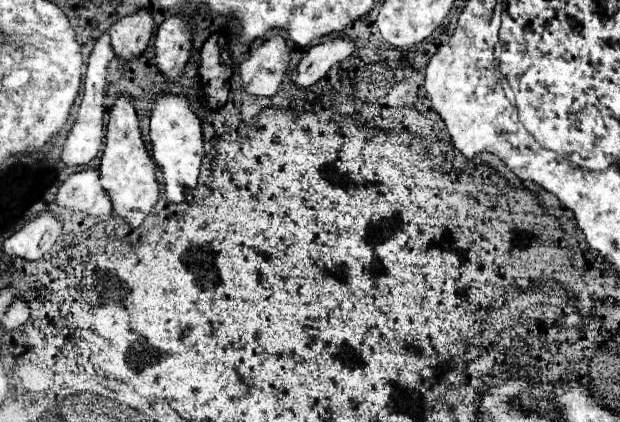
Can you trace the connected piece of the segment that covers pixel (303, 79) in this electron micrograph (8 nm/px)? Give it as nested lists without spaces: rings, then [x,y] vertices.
[[[348,37],[330,39],[330,41],[324,41],[324,43],[318,43],[318,45],[306,49],[300,65],[296,67],[294,83],[300,87],[314,85],[328,73],[328,69],[334,63],[344,61],[348,55],[352,55],[354,49],[356,49],[356,45]]]

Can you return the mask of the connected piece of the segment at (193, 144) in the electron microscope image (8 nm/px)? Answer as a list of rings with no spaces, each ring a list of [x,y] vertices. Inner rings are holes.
[[[160,93],[154,101],[152,117],[150,117],[150,139],[152,139],[152,157],[158,167],[164,171],[164,187],[166,199],[172,203],[184,201],[184,193],[196,187],[196,179],[202,167],[204,151],[204,123],[192,109],[192,99],[186,93]]]

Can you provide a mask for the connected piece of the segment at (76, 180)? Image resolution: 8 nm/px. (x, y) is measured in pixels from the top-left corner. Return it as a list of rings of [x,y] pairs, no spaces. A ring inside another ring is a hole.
[[[100,169],[72,173],[58,189],[56,203],[70,211],[80,211],[92,217],[112,213],[112,201],[100,183]]]

